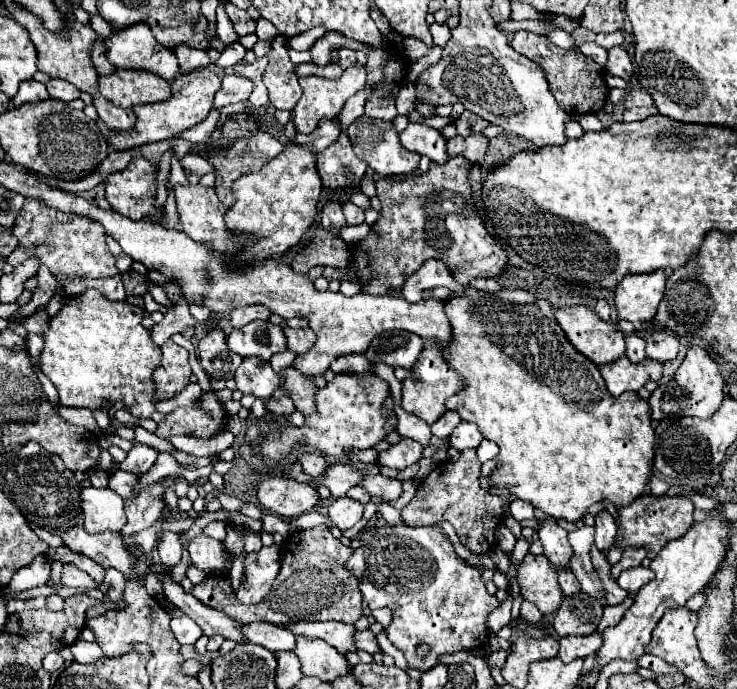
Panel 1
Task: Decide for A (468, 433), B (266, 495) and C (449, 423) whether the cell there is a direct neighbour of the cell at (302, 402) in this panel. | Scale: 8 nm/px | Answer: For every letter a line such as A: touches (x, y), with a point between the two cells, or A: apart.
A: apart
B: apart
C: apart

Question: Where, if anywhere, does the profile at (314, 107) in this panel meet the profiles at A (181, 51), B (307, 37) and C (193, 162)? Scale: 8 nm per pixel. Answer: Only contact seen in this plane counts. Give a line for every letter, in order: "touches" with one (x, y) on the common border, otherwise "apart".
A: apart
B: apart
C: apart

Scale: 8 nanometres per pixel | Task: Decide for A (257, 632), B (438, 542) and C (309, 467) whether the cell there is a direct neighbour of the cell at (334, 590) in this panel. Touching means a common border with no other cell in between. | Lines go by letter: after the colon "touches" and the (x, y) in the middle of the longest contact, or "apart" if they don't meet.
A: touches (272, 622)
B: touches (354, 576)
C: apart

